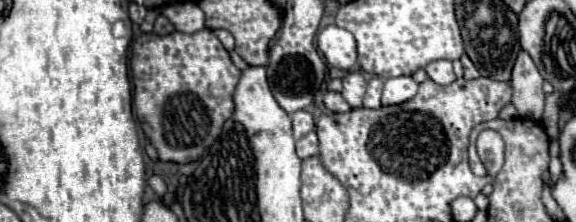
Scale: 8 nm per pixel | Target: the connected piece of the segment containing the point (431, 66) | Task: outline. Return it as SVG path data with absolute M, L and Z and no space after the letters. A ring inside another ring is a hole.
M444 59L442 61L432 61L424 69L426 69L428 77L432 81L436 81L438 85L450 85L456 79L456 75L452 71L452 61L444 61Z

